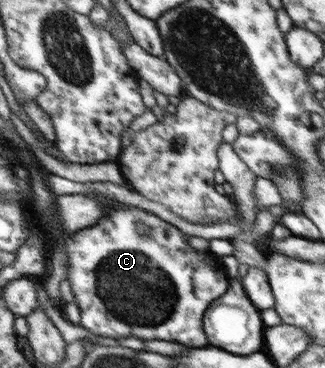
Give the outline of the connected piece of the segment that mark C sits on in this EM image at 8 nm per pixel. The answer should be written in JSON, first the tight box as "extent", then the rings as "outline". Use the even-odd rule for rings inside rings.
{"extent":[64,200,230,348],"outline":[[[111,200],[104,207],[103,217],[97,224],[67,235],[64,248],[68,257],[68,281],[82,316],[79,325],[89,332],[113,339],[135,337],[143,340],[147,335],[153,335],[153,339],[179,341],[179,344],[191,348],[210,345],[203,329],[203,317],[215,299],[230,292],[230,278],[218,257],[215,255],[212,260],[208,260],[208,252],[196,250],[191,245],[190,235],[179,229],[179,226],[139,207]],[[137,223],[148,225],[151,235],[143,237],[137,229]]]}

